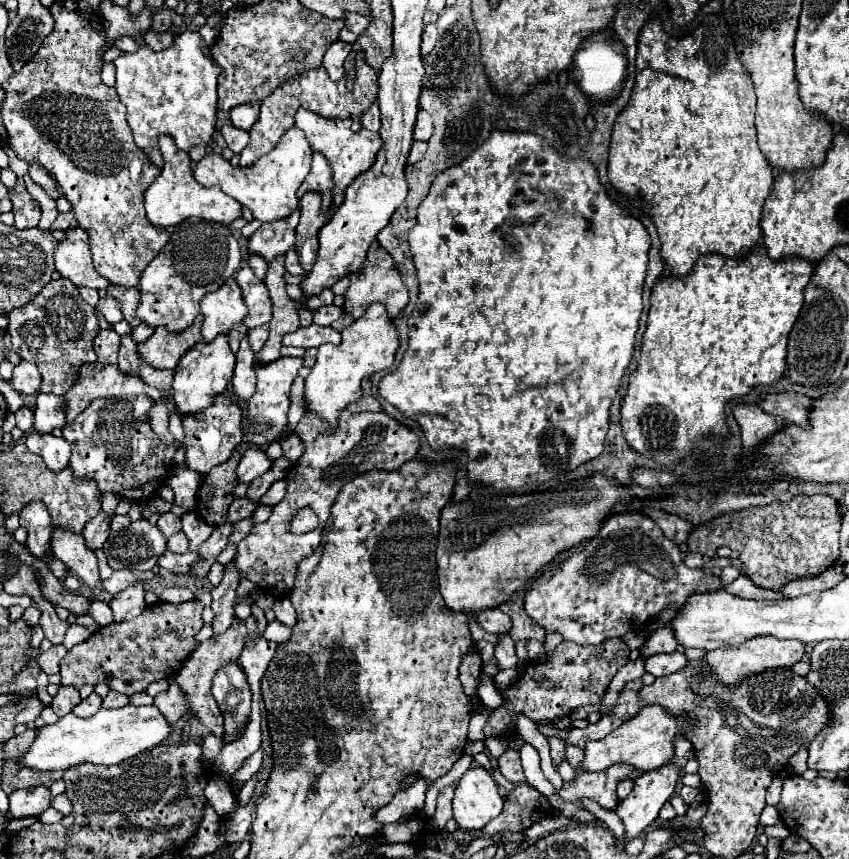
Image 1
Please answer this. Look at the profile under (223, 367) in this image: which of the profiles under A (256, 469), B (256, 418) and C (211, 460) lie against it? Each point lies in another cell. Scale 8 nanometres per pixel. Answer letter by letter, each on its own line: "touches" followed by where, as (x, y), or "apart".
A: apart
B: apart
C: touches (204, 408)

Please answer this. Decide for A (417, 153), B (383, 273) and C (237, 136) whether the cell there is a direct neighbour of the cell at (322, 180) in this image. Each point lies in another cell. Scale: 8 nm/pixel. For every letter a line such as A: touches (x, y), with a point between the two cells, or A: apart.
A: apart
B: apart
C: apart

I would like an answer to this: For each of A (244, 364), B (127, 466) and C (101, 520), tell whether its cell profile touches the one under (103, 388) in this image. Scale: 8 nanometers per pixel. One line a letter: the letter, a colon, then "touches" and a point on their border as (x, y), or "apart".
A: apart
B: touches (109, 397)
C: apart

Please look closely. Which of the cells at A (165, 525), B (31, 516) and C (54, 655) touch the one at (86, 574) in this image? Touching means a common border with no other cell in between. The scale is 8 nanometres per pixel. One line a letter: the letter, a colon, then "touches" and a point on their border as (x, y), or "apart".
A: apart
B: touches (49, 541)
C: apart

